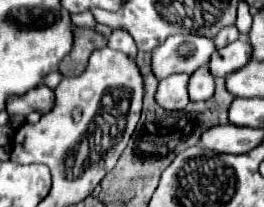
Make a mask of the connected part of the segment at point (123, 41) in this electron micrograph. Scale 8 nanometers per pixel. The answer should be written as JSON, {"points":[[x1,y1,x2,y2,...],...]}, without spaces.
{"points":[[119,28,113,30,113,34,109,36,109,44,107,46,113,48,113,50,119,50,123,54,127,54,129,58,137,56,137,46,135,46,133,38,125,30,119,30]]}

